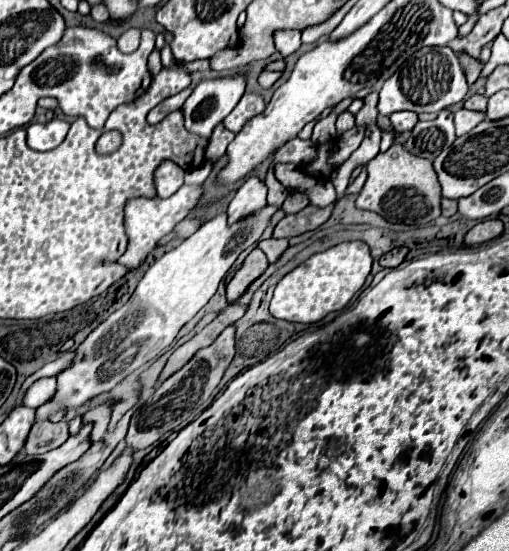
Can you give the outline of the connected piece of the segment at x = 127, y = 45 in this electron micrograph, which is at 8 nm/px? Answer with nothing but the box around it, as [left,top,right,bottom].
[117,28,141,52]

